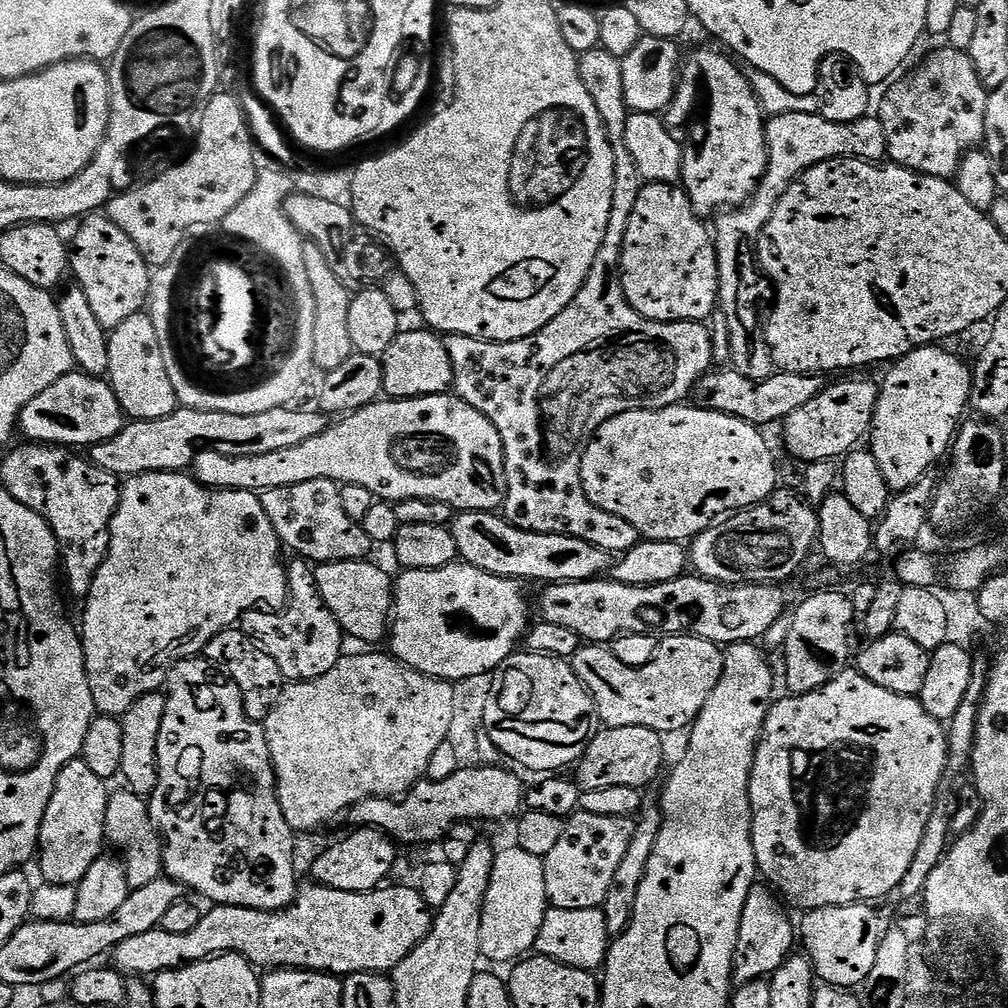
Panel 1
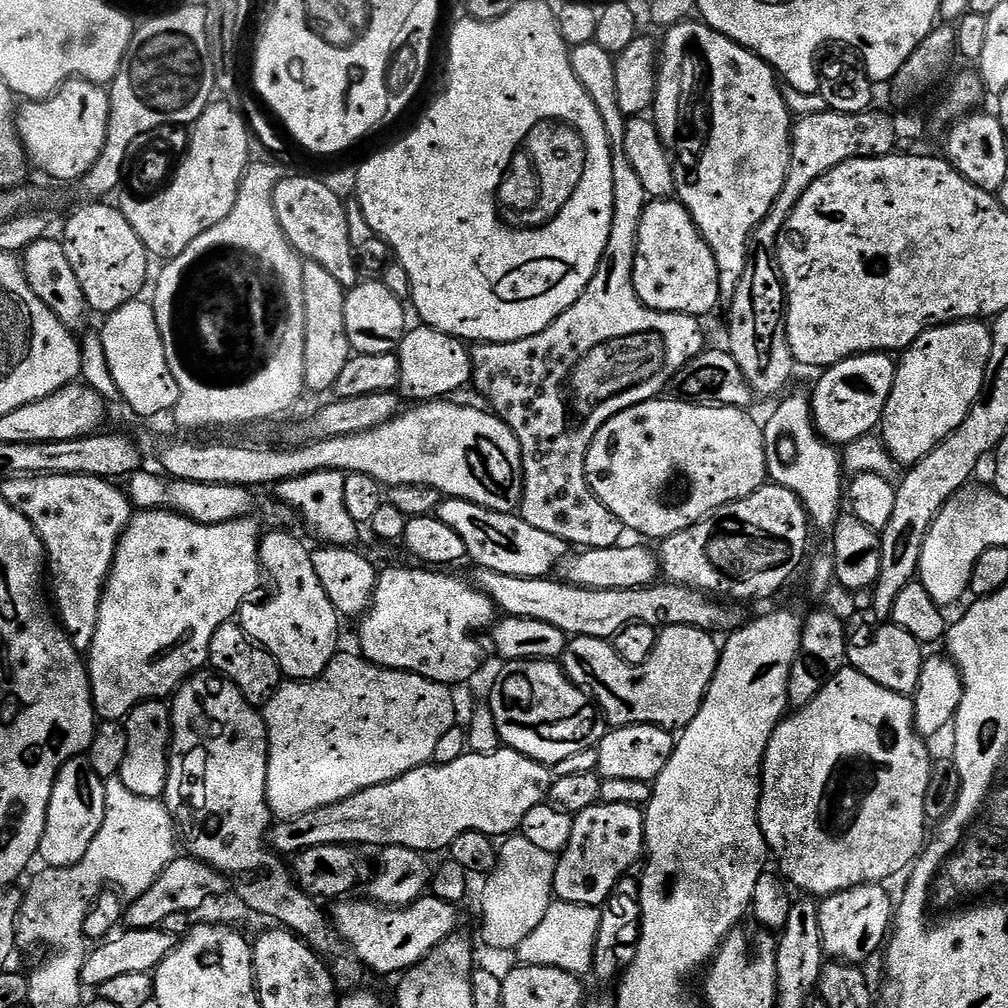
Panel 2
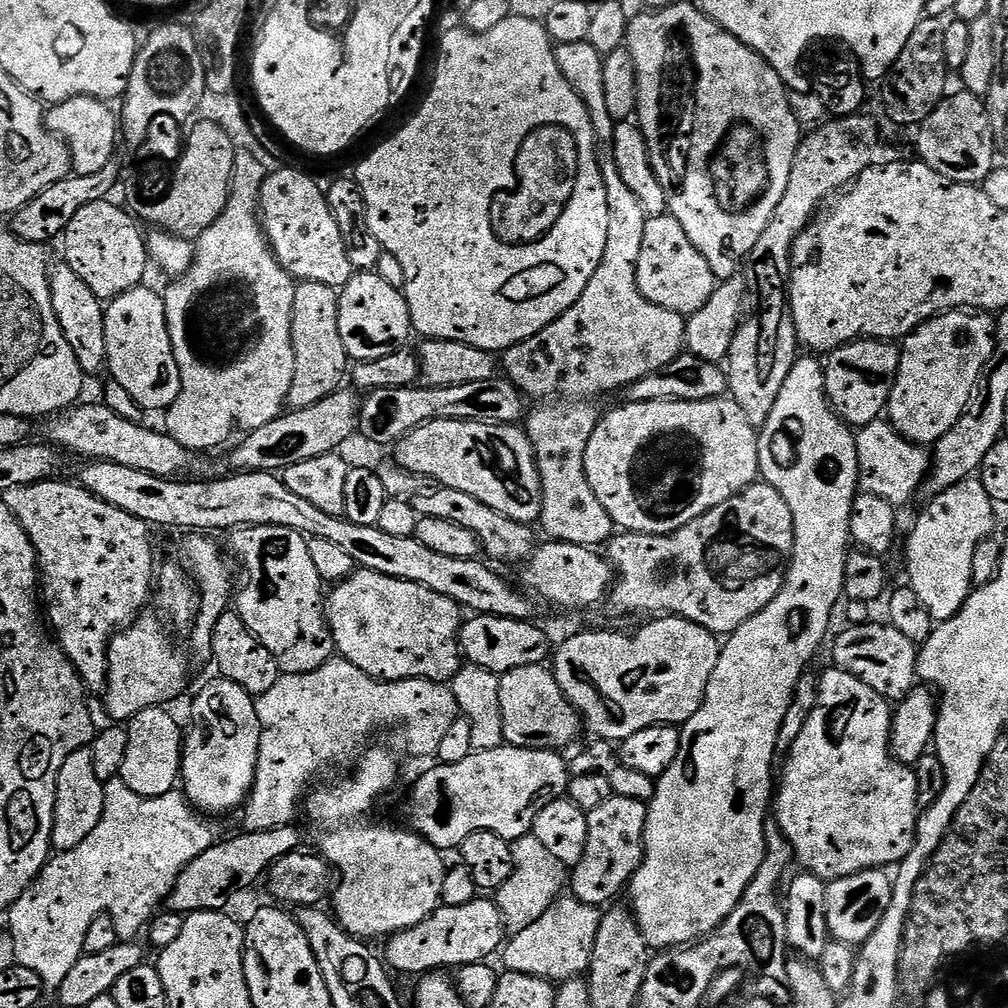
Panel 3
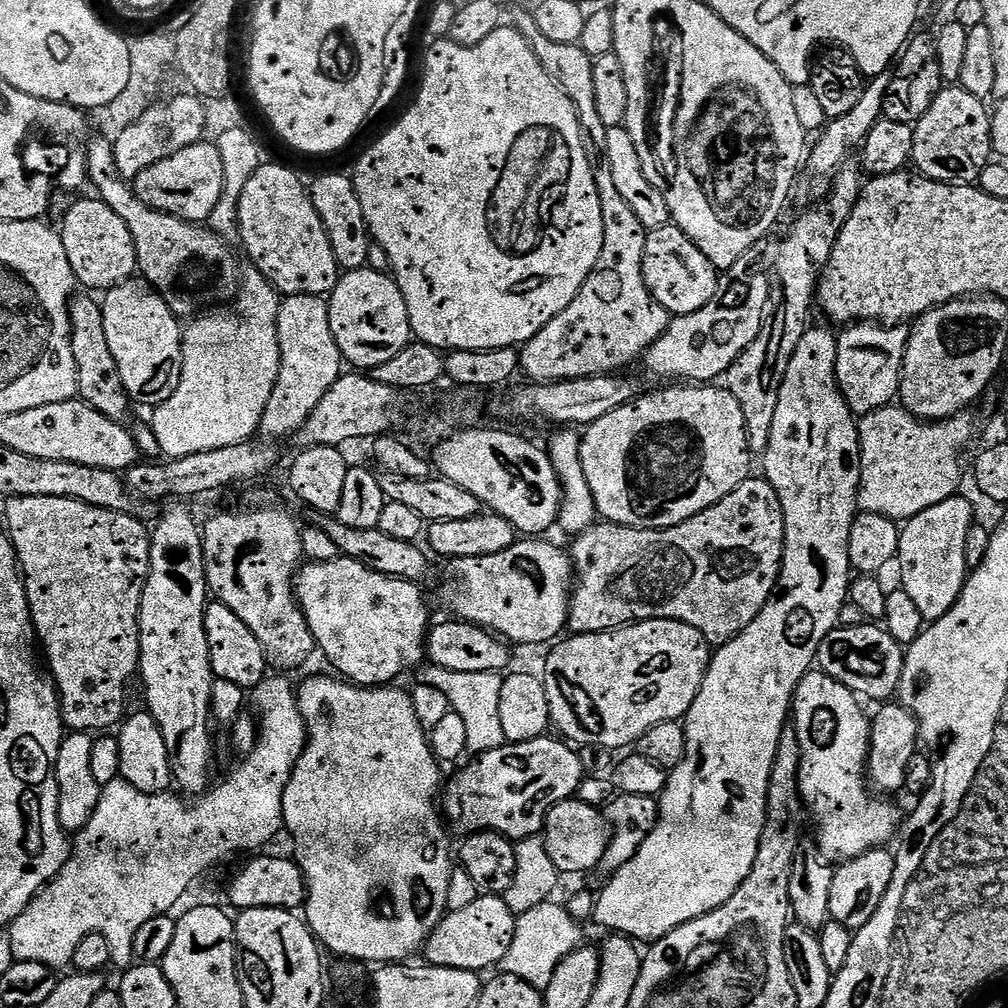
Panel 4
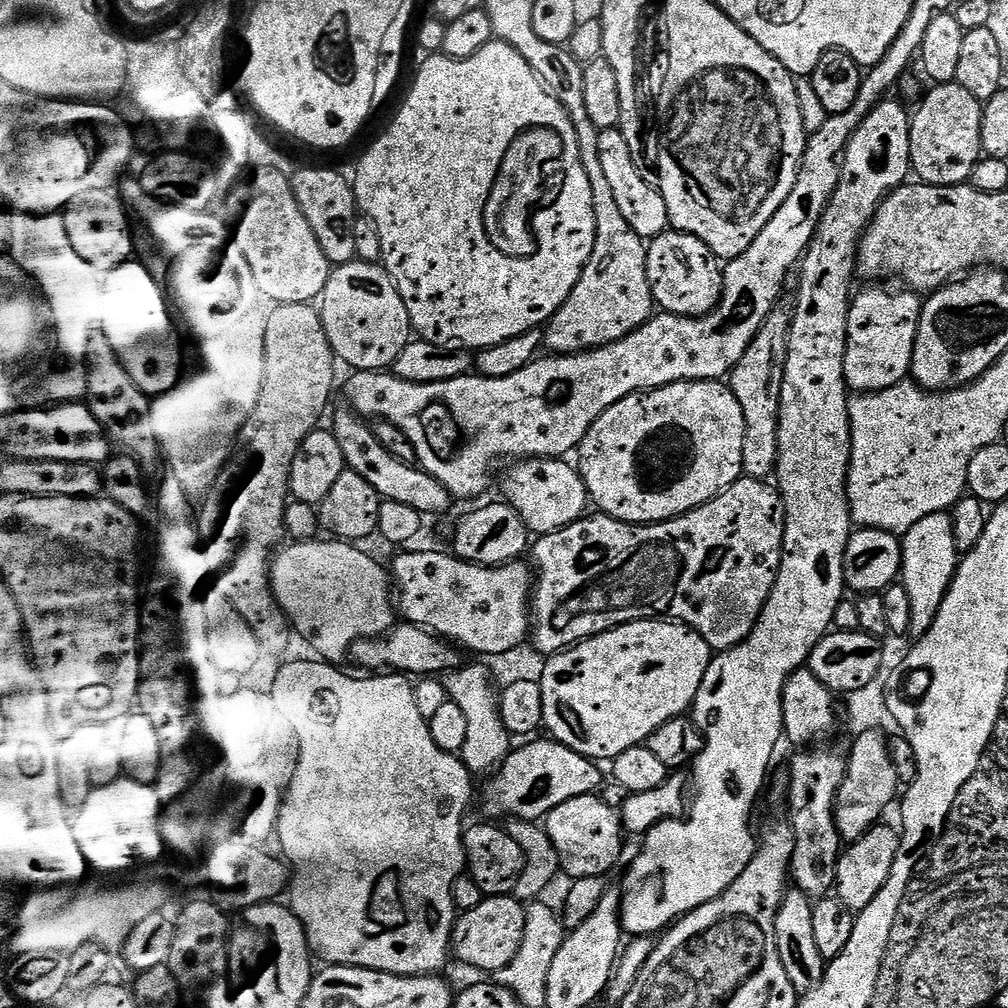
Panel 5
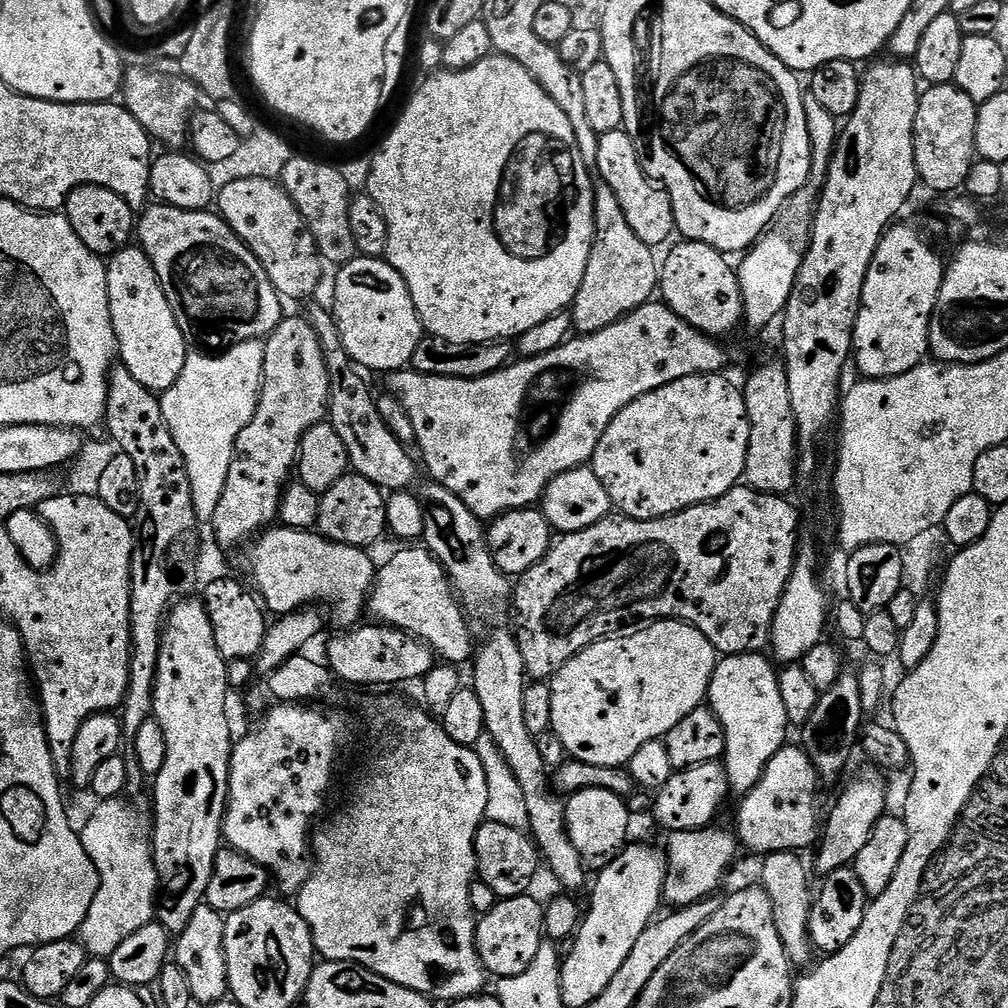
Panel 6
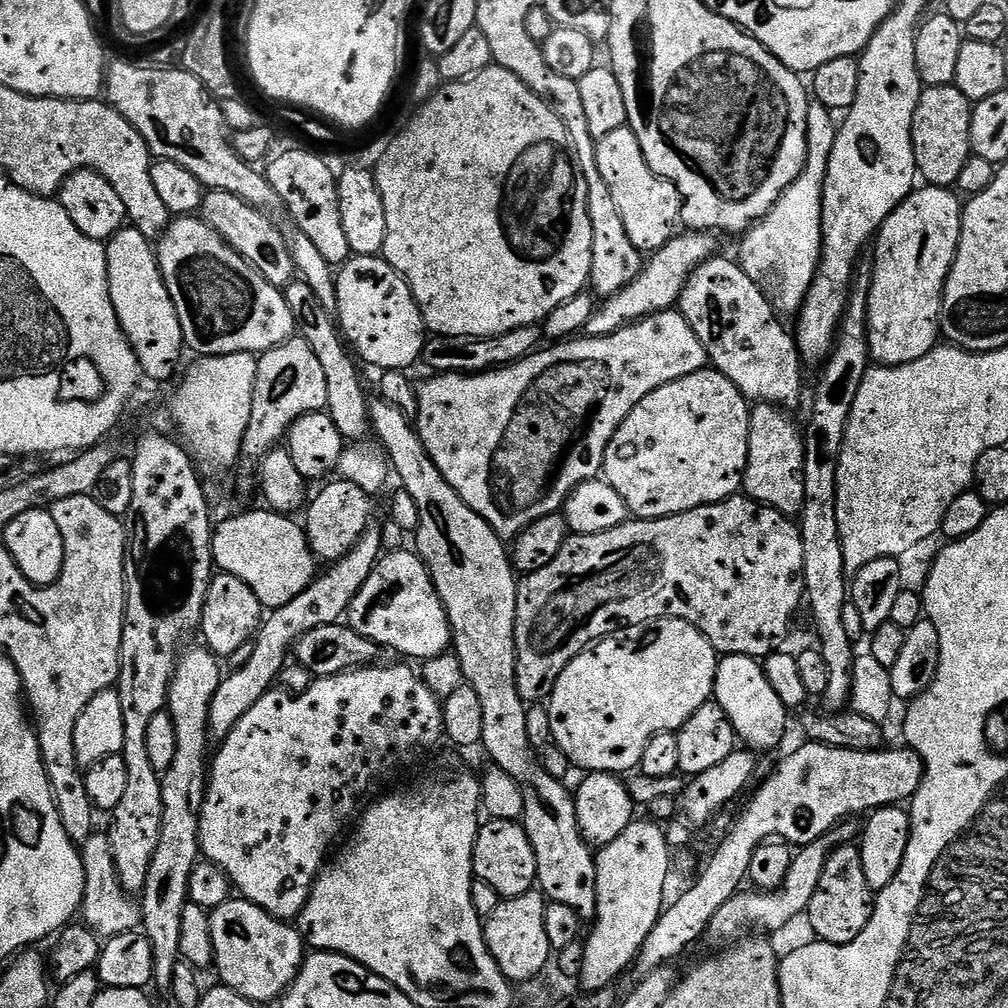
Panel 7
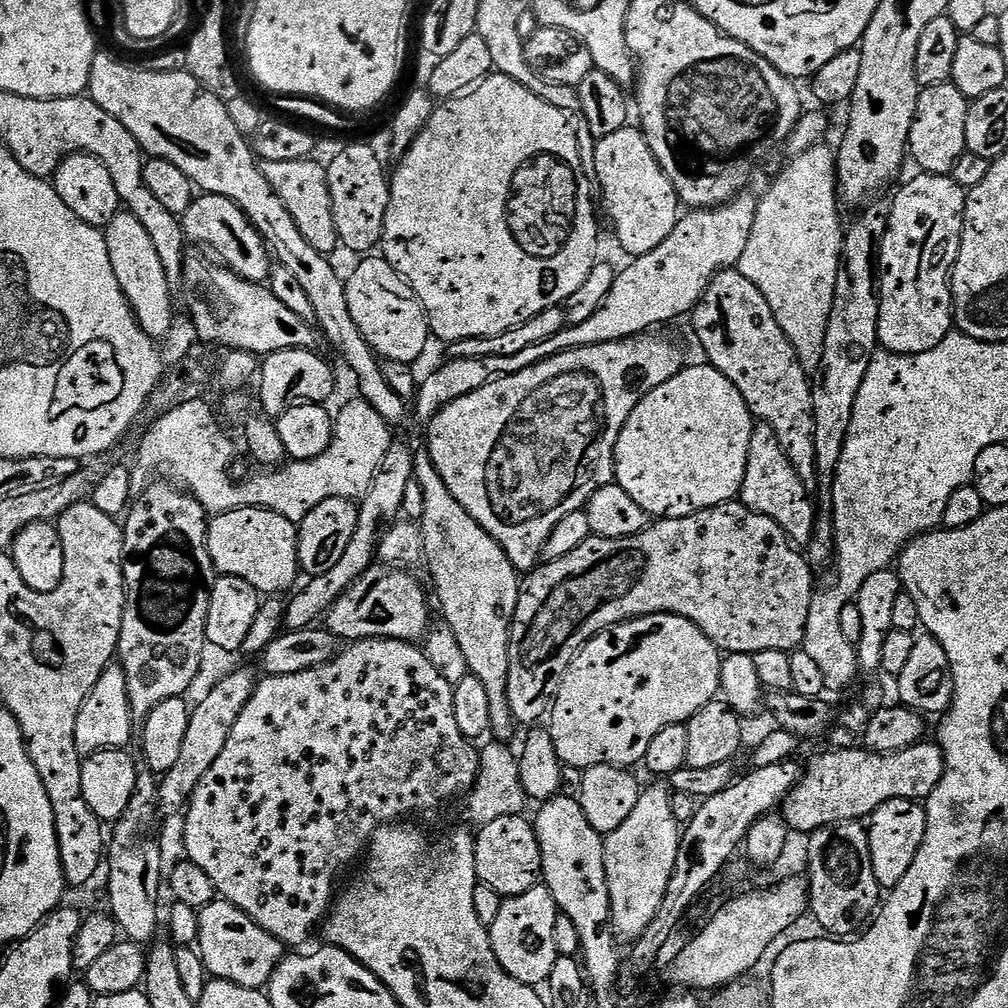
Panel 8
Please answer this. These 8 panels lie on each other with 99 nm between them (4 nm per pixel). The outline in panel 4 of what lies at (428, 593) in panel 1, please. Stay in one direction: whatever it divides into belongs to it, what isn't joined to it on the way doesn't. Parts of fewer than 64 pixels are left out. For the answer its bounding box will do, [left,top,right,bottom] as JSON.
[295,556,430,688]

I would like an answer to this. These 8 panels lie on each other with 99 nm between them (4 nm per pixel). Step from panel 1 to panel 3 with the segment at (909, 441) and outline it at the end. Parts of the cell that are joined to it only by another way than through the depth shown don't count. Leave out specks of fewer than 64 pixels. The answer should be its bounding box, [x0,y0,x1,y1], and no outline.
[886,310,996,446]

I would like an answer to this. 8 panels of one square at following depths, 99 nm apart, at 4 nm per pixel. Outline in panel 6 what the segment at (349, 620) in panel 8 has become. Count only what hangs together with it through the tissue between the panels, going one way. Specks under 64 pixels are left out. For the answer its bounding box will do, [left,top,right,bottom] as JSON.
[367,547,474,666]

